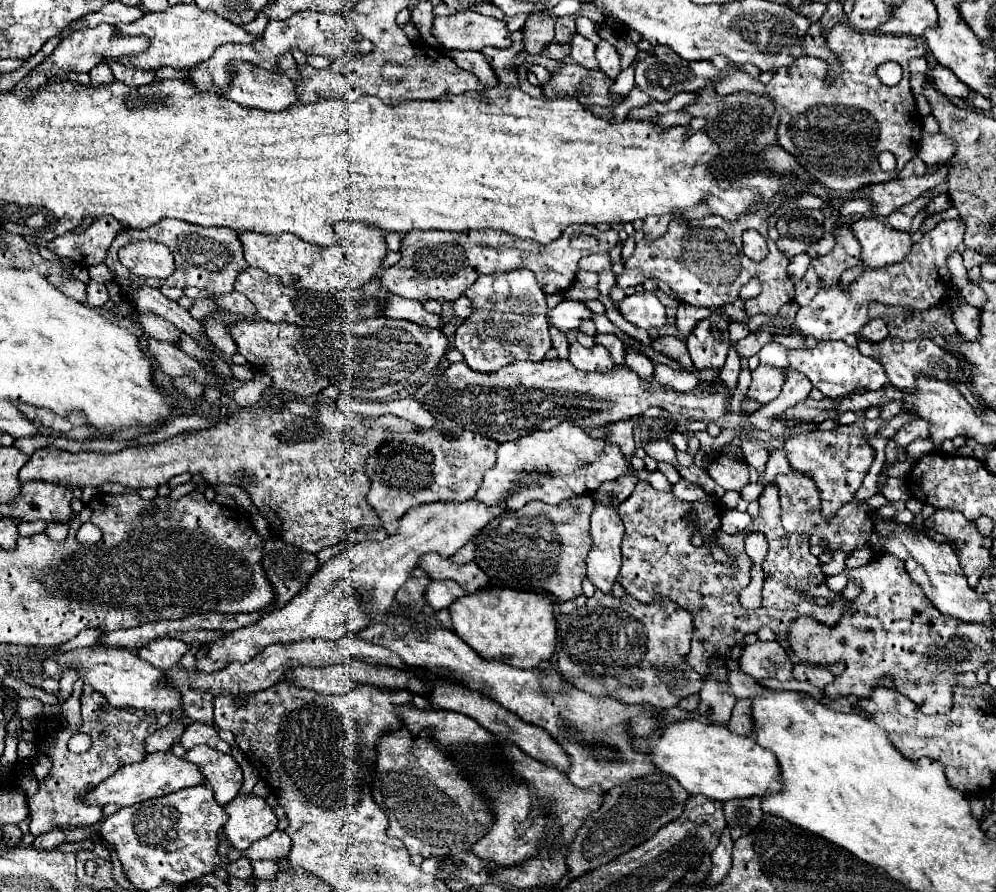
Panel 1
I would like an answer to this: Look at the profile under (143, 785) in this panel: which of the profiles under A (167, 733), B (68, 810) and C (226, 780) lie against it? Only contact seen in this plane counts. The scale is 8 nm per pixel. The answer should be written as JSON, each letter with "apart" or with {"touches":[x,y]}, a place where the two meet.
{"A":{"touches":[157,752]},"B":{"touches":[103,780]},"C":{"touches":[197,767]}}

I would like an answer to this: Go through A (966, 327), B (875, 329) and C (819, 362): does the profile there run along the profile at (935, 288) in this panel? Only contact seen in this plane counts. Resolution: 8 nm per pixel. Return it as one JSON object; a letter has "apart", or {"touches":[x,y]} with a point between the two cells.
{"A":"apart","B":{"touches":[862,326]},"C":{"touches":[830,340]}}

